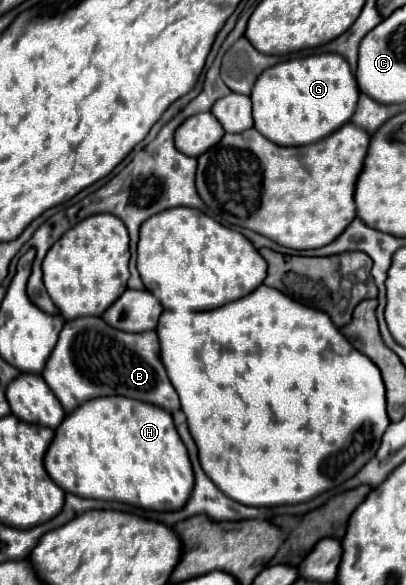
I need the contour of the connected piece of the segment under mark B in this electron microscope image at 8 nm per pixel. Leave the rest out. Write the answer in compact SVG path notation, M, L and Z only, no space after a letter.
M79 317L67 321L41 375L61 401L65 413L71 413L89 399L105 395L131 397L157 405L169 413L181 409L179 397L159 359L157 333L125 333L109 327L101 317Z

